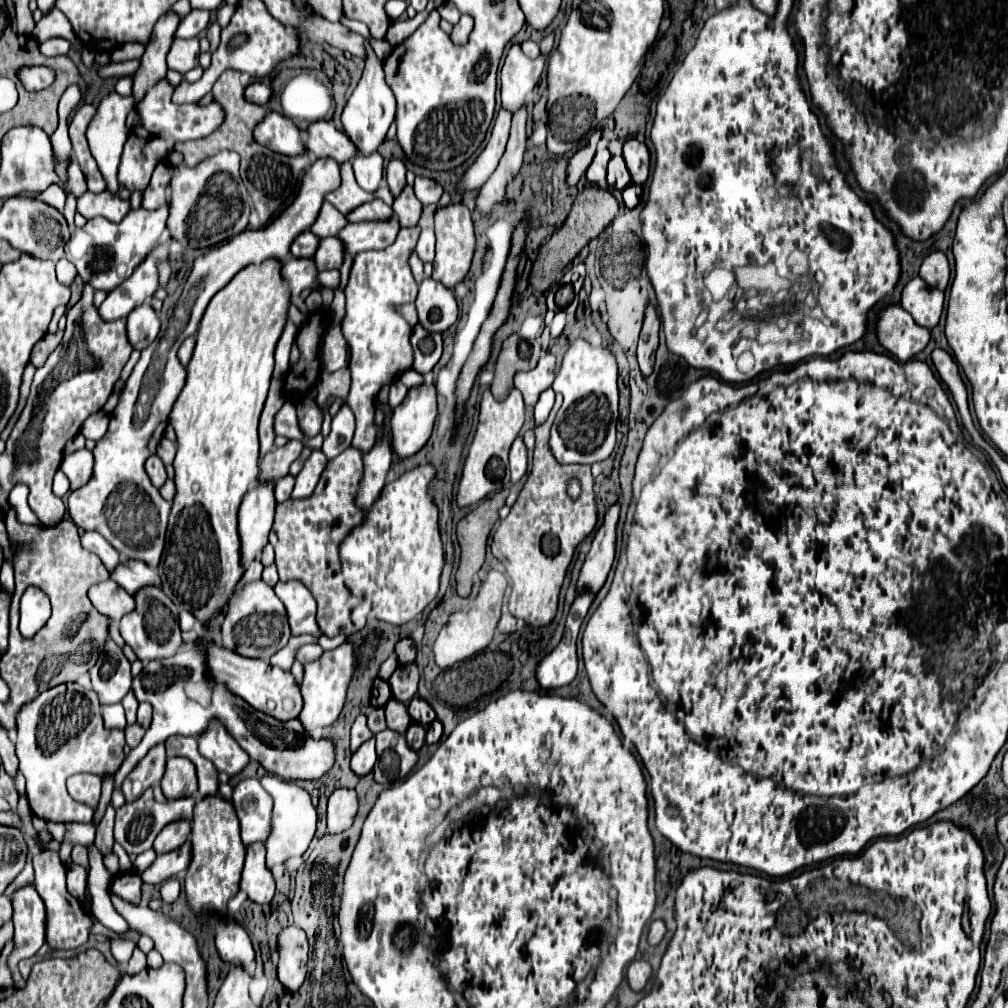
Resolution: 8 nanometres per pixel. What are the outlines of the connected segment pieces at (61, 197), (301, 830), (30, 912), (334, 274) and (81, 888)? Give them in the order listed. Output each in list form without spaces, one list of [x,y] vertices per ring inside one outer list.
[[[52,185],[48,191],[38,193],[38,195],[34,195],[34,197],[36,197],[36,199],[40,199],[42,203],[48,203],[50,207],[60,209],[60,213],[64,211],[64,201],[66,201],[66,195],[64,195],[64,191],[62,191],[62,189],[58,189],[56,185]]]
[[[266,775],[260,779],[262,787],[272,795],[274,809],[272,809],[272,833],[266,843],[266,867],[272,871],[274,865],[286,863],[290,857],[302,857],[314,837],[316,831],[316,809],[310,801],[310,795],[296,785],[294,781],[284,781],[276,775]]]
[[[30,883],[28,887],[22,887],[20,891],[12,893],[12,921],[14,921],[14,941],[16,949],[10,955],[10,969],[14,975],[16,987],[22,985],[22,977],[18,975],[18,961],[32,957],[38,953],[38,949],[46,943],[44,935],[44,903],[36,891],[36,885]]]
[[[324,271],[318,275],[318,281],[322,283],[322,287],[336,289],[340,287],[340,271]]]
[[[72,863],[68,867],[68,891],[76,899],[84,901],[84,891],[86,891],[86,881],[88,881],[88,869],[82,865]]]

